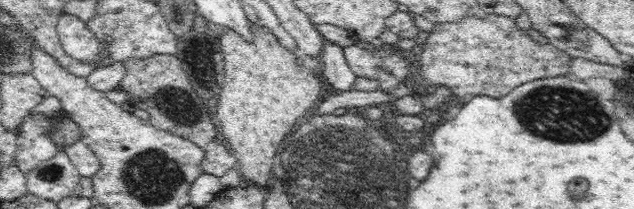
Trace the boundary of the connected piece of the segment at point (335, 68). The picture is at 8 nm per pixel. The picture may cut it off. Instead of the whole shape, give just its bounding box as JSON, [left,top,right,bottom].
[319,38,357,91]

